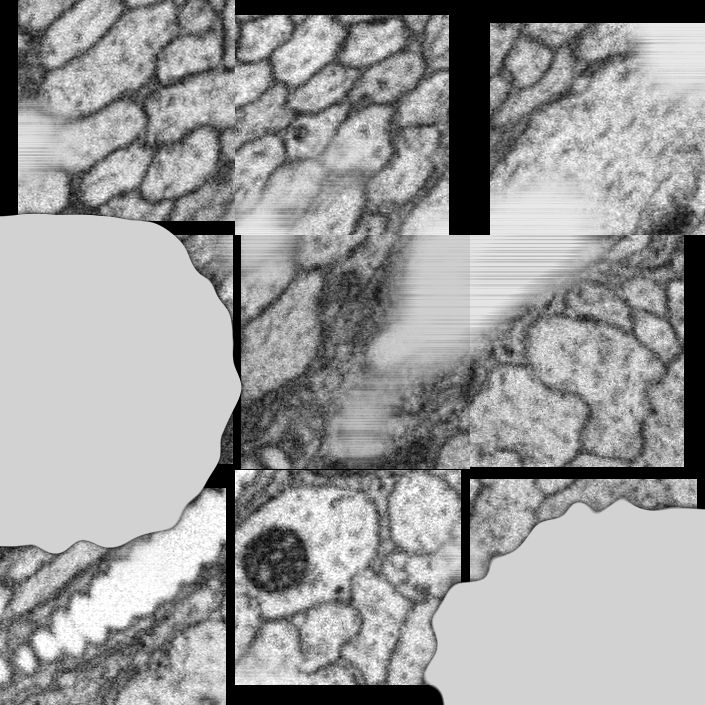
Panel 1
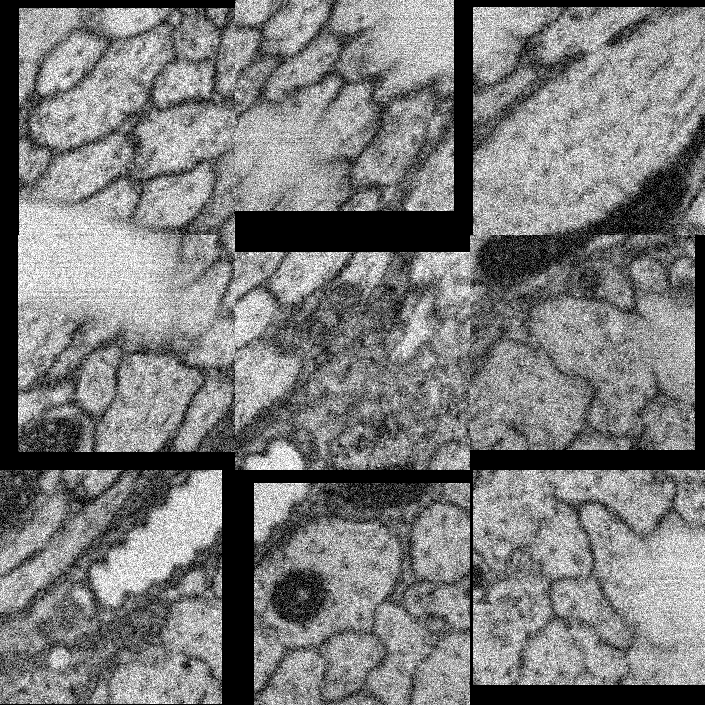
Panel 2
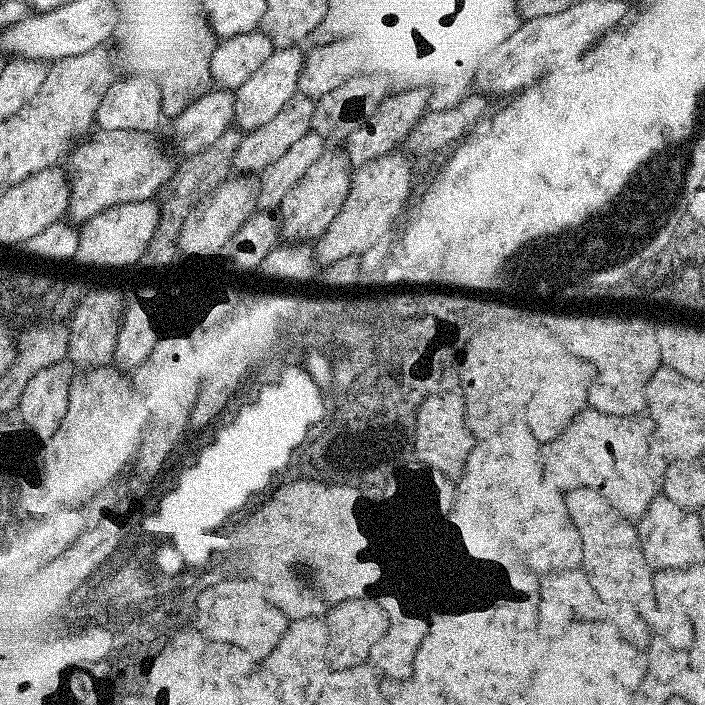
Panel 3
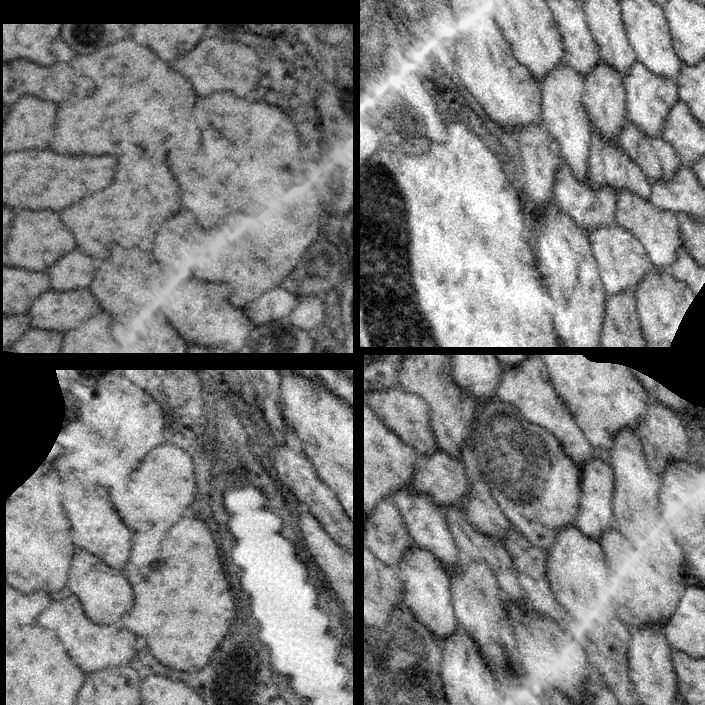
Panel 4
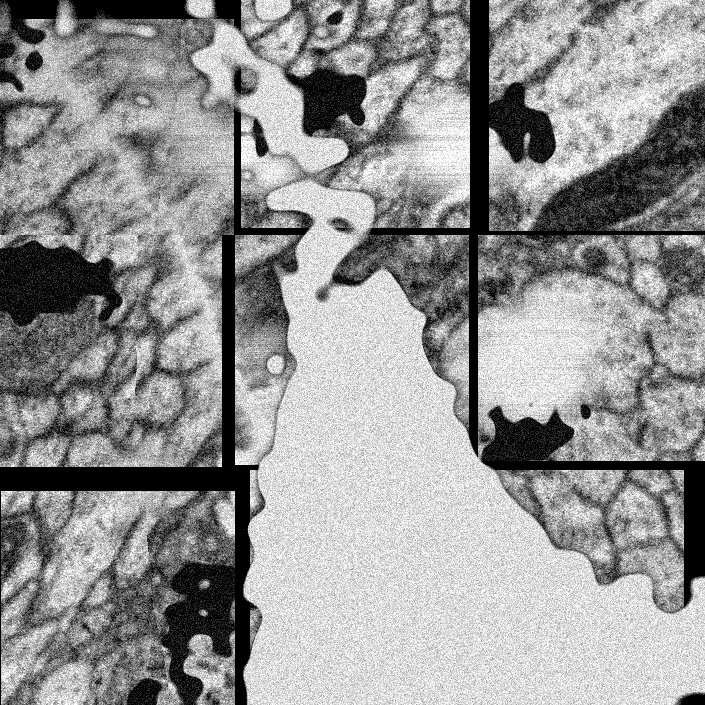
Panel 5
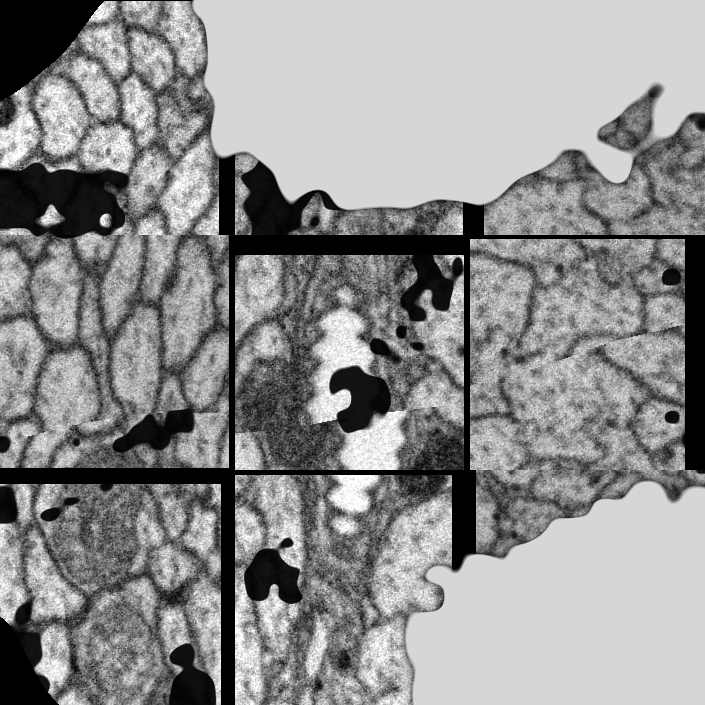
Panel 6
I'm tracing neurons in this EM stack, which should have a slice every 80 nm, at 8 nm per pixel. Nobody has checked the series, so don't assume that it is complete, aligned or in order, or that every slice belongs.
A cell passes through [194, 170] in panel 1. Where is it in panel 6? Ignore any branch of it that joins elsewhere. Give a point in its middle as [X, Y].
[68, 403]

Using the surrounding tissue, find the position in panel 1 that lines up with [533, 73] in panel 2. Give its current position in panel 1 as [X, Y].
[551, 89]

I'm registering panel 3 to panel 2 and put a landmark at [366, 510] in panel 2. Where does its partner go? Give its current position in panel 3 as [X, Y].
[345, 472]

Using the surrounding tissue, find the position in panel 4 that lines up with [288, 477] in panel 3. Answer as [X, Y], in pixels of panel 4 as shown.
[239, 613]

